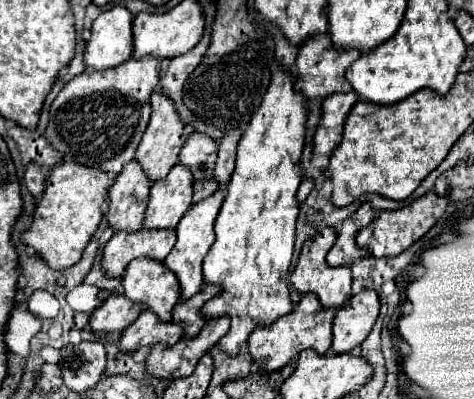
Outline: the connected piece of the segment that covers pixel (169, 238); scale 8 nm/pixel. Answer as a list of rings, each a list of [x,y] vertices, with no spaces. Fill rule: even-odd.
[[[141,229],[137,233],[129,233],[129,231],[119,231],[115,233],[107,245],[103,247],[103,255],[101,255],[101,267],[103,267],[103,273],[107,277],[121,277],[125,267],[133,261],[133,259],[155,259],[155,261],[163,261],[169,251],[173,249],[175,245],[175,229],[155,229],[155,231],[147,231],[147,229]]]

